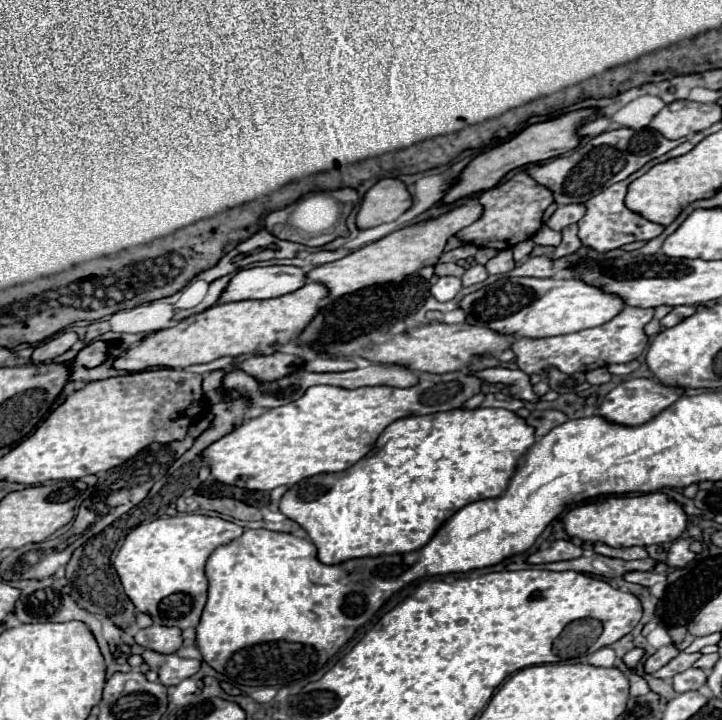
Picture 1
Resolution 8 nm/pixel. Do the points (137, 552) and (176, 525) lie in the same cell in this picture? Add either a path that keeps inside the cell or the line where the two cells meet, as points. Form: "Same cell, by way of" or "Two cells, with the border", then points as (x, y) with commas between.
Same cell, by way of (144, 557), (167, 552)

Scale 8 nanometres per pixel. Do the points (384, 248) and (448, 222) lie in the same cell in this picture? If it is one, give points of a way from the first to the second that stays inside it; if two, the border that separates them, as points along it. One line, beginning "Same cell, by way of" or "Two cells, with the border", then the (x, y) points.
Same cell, by way of (416, 239)

